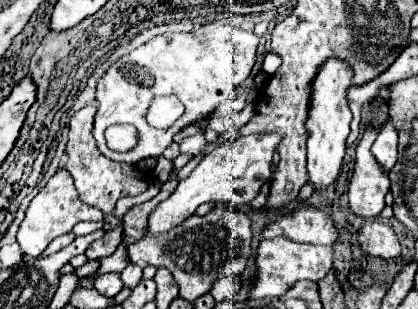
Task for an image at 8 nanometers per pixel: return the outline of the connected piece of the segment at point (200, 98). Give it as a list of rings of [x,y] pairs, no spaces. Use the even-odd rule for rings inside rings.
[[[166,33],[166,35],[158,35],[156,39],[148,41],[142,47],[134,49],[132,53],[120,57],[104,73],[104,77],[98,81],[96,99],[98,99],[100,107],[98,107],[96,123],[94,123],[94,139],[96,139],[96,145],[102,151],[102,155],[106,155],[112,161],[120,161],[120,163],[122,161],[138,163],[148,157],[160,157],[162,151],[172,143],[172,137],[180,129],[208,117],[218,103],[236,97],[236,87],[230,87],[228,83],[222,83],[222,81],[206,81],[206,77],[202,77],[202,73],[198,75],[198,65],[200,65],[198,51],[200,51],[198,37],[192,37],[186,33]],[[158,95],[176,95],[186,105],[184,115],[168,129],[150,127],[146,121],[150,103]],[[116,123],[128,123],[138,129],[138,143],[134,149],[130,149],[126,153],[108,149],[104,131]]]

